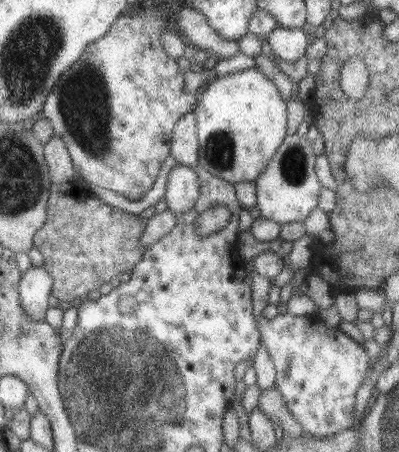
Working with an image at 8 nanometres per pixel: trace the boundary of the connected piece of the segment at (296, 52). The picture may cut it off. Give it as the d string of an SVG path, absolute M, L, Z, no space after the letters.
M277 26L267 36L267 40L279 62L294 63L304 56L306 47L308 46L307 35L301 29L286 29Z

